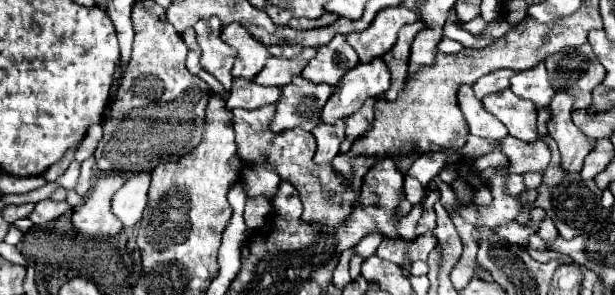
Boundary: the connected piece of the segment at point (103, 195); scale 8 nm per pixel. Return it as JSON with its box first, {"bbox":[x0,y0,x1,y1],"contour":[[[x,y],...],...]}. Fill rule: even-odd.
{"bbox":[74,175,124,237],"contour":[[[104,175],[96,181],[88,199],[74,211],[74,227],[90,237],[110,237],[122,229],[122,223],[110,211],[112,195],[124,185],[120,175]]]}

